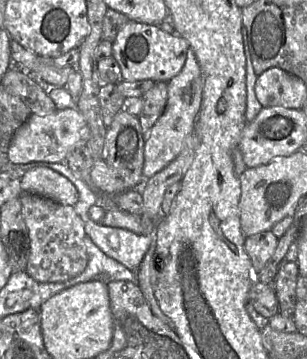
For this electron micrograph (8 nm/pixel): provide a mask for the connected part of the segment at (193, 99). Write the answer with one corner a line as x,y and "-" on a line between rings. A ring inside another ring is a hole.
192,48
181,72
167,82
168,98
164,112
145,135
144,179
148,179
164,169
182,151
187,138
195,132
195,123
200,111
203,94
203,76
197,57

